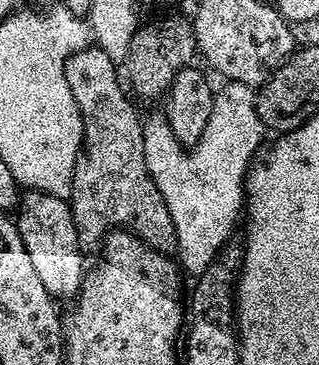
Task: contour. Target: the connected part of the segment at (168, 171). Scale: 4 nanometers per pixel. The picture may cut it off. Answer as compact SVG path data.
M228 81L225 86L215 94L210 123L206 123L200 142L189 149L181 145L163 116L147 118L144 126L148 174L162 191L162 199L166 199L170 219L174 219L179 260L192 275L206 271L221 249L233 240L236 220L241 220L246 205L244 183L248 166L265 144L266 130L256 110L257 90L241 81Z

